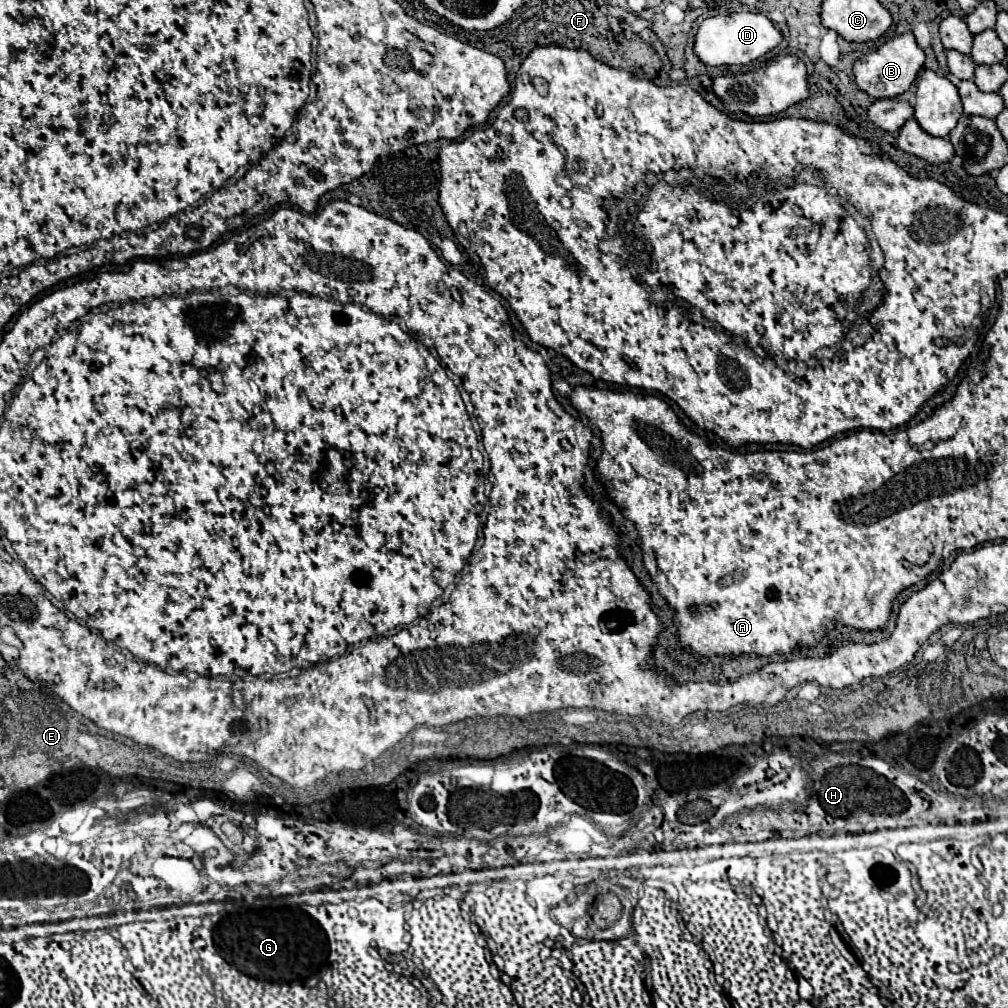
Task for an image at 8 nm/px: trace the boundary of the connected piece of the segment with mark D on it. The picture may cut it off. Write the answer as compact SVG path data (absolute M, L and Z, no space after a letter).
M733 13L727 17L709 17L705 19L697 33L695 33L695 43L693 43L693 53L709 67L719 67L719 65L745 65L761 55L769 53L781 43L781 33L779 29L761 13Z

